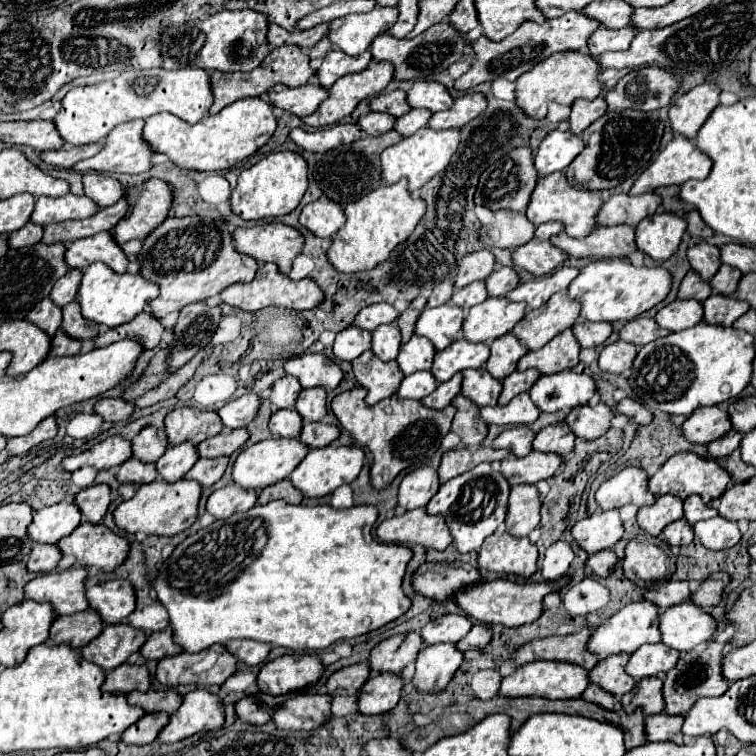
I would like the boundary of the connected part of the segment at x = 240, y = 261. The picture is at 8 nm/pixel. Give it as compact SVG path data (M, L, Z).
M168 217L156 231L144 239L144 247L138 253L142 265L140 275L148 281L158 283L160 295L150 303L152 315L162 319L172 311L204 301L222 293L238 281L252 281L258 271L258 261L246 257L234 249L232 231L228 229L226 219L222 217Z

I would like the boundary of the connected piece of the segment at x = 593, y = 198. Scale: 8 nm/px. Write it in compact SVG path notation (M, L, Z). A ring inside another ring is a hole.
M552 173L552 175L546 175L538 181L532 197L530 197L530 203L528 203L528 209L526 209L526 217L534 223L534 225L542 225L542 223L548 223L548 221L560 221L564 225L564 231L570 235L570 237L586 237L594 227L596 227L596 221L594 221L594 215L598 213L602 205L602 199L600 199L600 193L590 193L590 191L580 191L580 189L574 189L564 173Z

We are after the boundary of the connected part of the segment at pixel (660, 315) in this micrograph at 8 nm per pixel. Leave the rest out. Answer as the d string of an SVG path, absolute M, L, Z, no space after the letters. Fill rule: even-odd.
M676 299L656 313L656 323L668 331L682 331L692 325L698 325L702 321L702 315L702 303L698 303L696 299Z

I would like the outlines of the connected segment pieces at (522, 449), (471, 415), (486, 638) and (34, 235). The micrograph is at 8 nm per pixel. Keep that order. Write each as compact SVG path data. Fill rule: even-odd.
M526 425L520 427L510 427L506 431L502 431L492 447L494 449L510 449L514 457L526 457L532 451L532 439L534 439L534 431Z
M462 395L454 397L452 405L456 407L452 431L460 435L460 439L466 447L478 447L488 433L488 425L478 417L478 407Z
M474 625L472 629L470 629L470 633L462 639L462 641L458 641L456 643L456 647L458 647L458 651L474 651L474 649L482 649L482 647L486 647L488 643L490 643L490 639L492 639L492 631L490 631L490 627L486 627L486 625Z
M28 223L22 229L10 233L10 247L18 249L18 247L34 245L34 243L38 243L42 239L42 233L44 233L44 227L34 225L34 223Z

